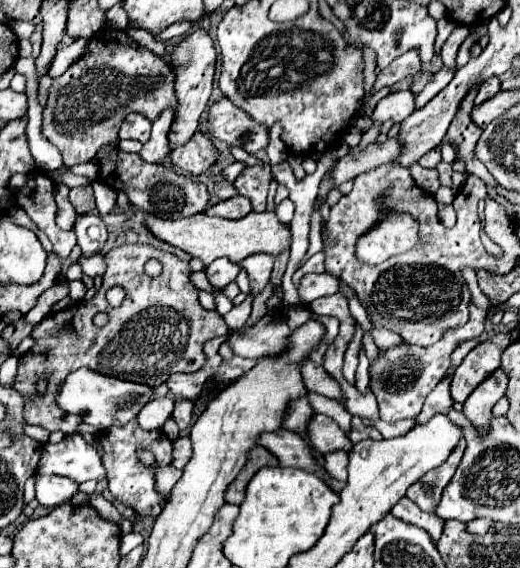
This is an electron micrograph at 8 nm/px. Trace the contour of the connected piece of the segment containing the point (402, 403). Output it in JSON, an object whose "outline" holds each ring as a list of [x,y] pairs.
{"outline":[[[470,303],[470,321],[462,327],[446,329],[446,333],[442,335],[442,339],[438,343],[434,343],[430,347],[404,343],[404,345],[392,347],[388,351],[382,351],[382,357],[378,359],[378,363],[374,363],[370,367],[370,385],[378,399],[380,417],[388,423],[396,423],[402,419],[416,419],[422,411],[424,399],[438,385],[438,381],[444,377],[446,369],[450,367],[452,351],[460,343],[480,337],[480,333],[484,331],[484,321],[486,321],[486,311],[482,311]]]}

